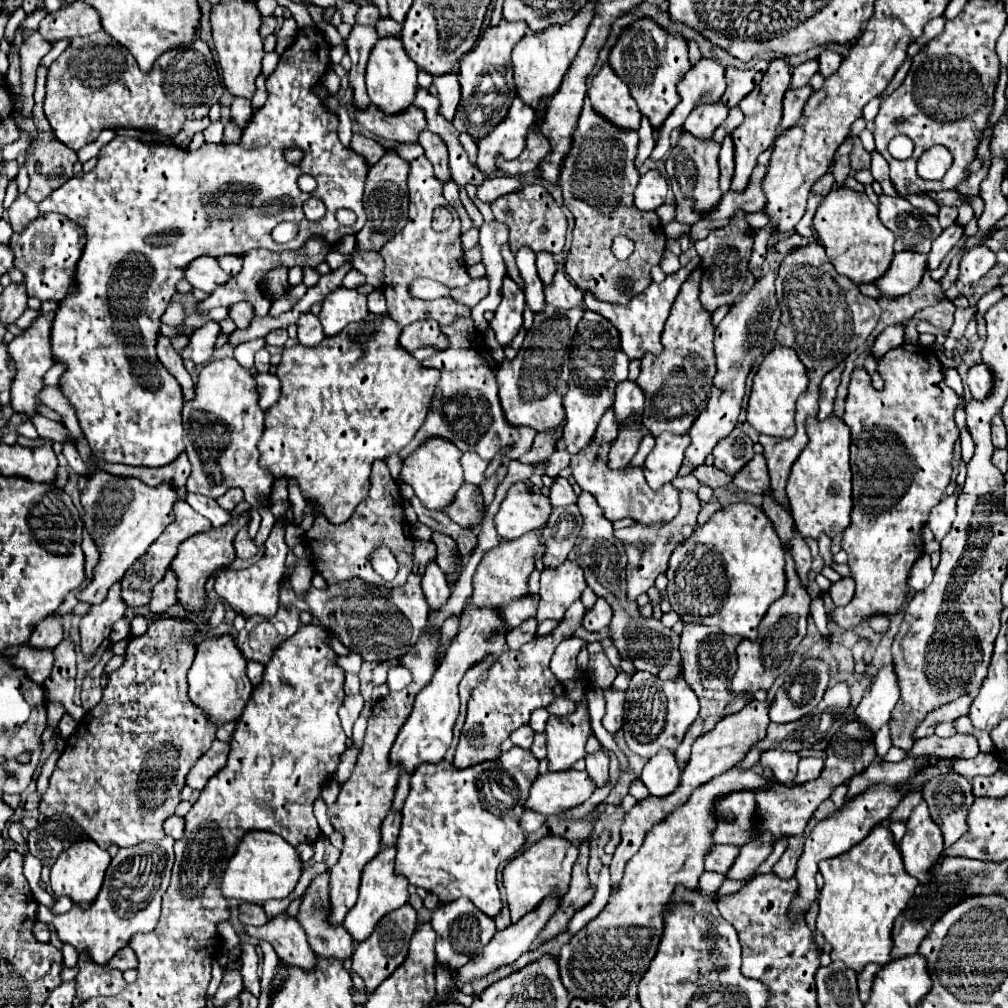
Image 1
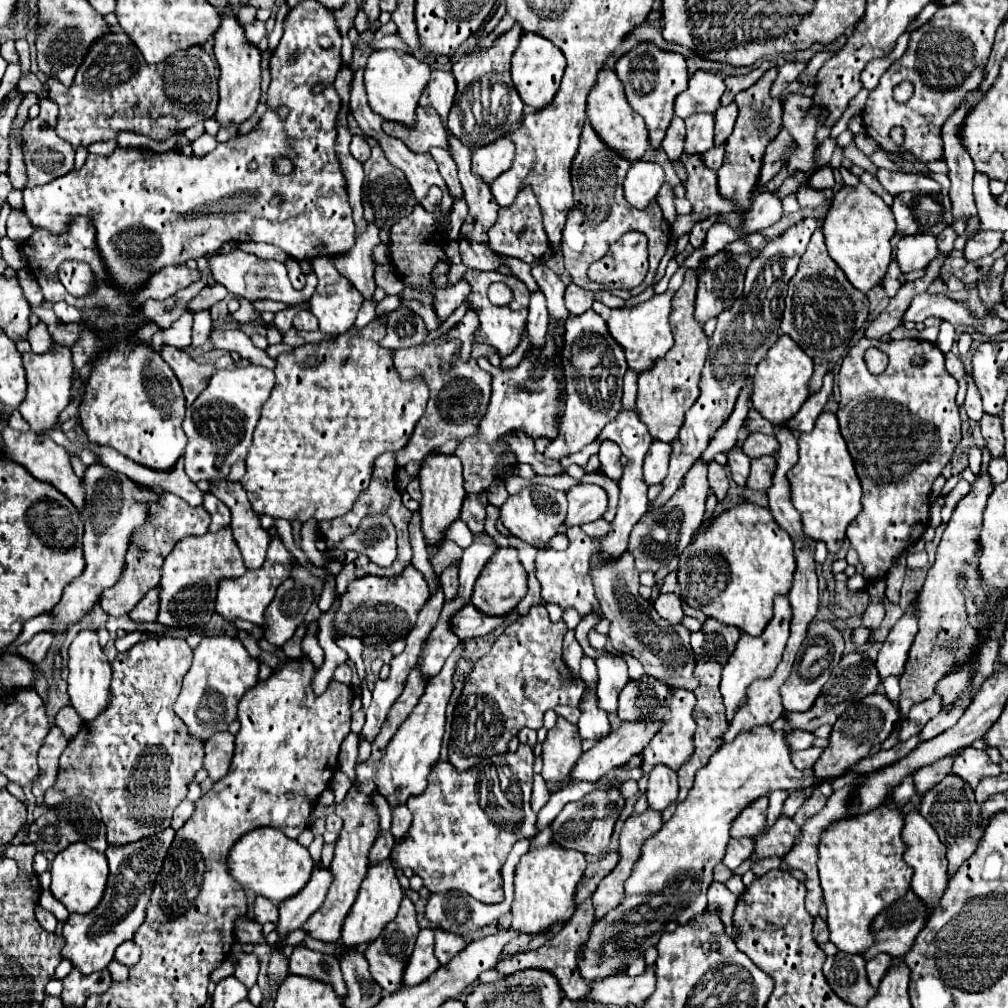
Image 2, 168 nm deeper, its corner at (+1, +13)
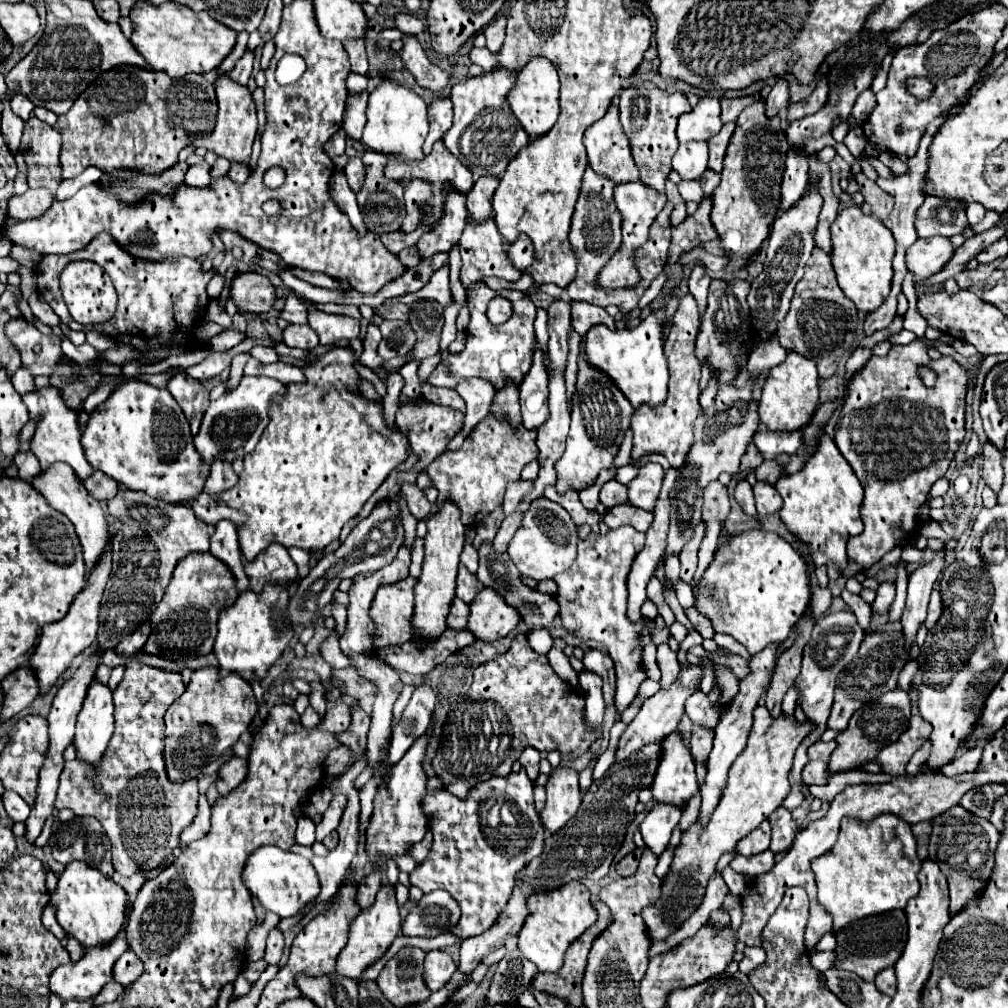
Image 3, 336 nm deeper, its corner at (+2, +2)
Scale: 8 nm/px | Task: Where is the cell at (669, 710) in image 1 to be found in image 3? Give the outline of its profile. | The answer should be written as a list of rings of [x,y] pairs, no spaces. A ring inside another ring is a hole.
[[[670,733],[666,739],[662,739],[660,747],[660,761],[650,791],[656,801],[674,803],[680,807],[698,789],[694,773],[696,765],[682,733]]]

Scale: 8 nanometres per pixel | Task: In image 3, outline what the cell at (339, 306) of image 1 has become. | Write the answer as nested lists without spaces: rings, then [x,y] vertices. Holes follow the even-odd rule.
[[[314,303],[308,305],[308,325],[318,333],[320,345],[332,345],[340,339],[356,339],[360,335],[360,321],[348,315],[320,311]]]

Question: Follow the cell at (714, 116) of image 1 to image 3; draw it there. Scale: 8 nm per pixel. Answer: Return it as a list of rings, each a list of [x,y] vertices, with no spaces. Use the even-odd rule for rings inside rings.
[[[706,141],[680,143],[672,165],[682,179],[700,177],[708,169],[708,143]]]

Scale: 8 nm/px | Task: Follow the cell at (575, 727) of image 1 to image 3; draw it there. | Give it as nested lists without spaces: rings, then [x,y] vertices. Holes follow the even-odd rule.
[[[558,765],[548,775],[546,807],[540,811],[540,819],[550,833],[562,829],[582,803],[582,791],[578,785],[578,771],[566,765]]]

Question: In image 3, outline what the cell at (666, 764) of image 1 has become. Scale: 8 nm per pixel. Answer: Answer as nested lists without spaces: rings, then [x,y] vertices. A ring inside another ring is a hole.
[[[658,803],[646,813],[646,819],[640,825],[644,843],[656,853],[660,855],[664,851],[664,847],[670,841],[672,829],[678,825],[682,811],[672,805],[672,803]]]

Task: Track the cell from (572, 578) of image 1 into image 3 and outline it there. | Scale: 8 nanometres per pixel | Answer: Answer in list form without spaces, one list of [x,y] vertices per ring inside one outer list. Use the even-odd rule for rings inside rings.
[[[620,527],[614,531],[608,531],[608,535],[588,535],[588,539],[578,541],[578,557],[576,557],[574,565],[554,577],[554,581],[558,585],[554,597],[558,603],[558,615],[562,619],[562,625],[582,641],[602,645],[604,649],[608,649],[610,657],[614,659],[616,677],[618,677],[618,681],[616,681],[616,709],[618,711],[624,711],[632,703],[632,699],[638,693],[640,683],[646,679],[646,673],[640,665],[642,647],[638,645],[638,635],[642,631],[642,625],[632,625],[626,615],[628,598],[626,577],[630,573],[630,565],[632,565],[636,553],[642,547],[644,547],[644,533],[640,533],[632,527]]]

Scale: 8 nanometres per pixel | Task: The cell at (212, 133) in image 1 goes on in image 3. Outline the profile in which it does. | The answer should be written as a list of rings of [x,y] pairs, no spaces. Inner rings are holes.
[[[204,161],[192,165],[186,173],[184,183],[192,185],[192,187],[206,187],[210,183],[210,165],[204,163]]]

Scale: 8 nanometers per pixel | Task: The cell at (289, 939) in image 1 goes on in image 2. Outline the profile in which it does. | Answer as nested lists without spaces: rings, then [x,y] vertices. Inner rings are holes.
[[[295,946],[289,958],[289,974],[307,976],[307,978],[331,984],[335,994],[341,1000],[347,998],[347,986],[345,986],[337,956],[327,956],[321,952],[313,952],[305,946]]]

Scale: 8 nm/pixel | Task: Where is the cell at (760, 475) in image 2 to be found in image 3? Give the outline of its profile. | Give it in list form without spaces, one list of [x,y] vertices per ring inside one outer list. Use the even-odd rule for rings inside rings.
[[[756,481],[756,485],[754,485],[754,499],[756,499],[758,515],[768,515],[768,513],[780,511],[782,497],[776,491],[776,485],[774,483]]]

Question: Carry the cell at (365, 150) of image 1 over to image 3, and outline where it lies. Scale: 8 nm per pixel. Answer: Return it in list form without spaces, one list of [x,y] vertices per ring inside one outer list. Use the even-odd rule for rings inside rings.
[[[350,157],[348,163],[346,163],[346,167],[344,167],[344,175],[348,177],[350,189],[356,193],[362,187],[362,181],[364,181],[364,165],[362,165],[362,159],[360,157]]]

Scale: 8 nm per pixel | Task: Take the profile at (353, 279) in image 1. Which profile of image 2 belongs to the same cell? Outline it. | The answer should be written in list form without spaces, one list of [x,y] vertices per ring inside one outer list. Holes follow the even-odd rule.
[[[369,224],[365,232],[357,238],[353,250],[335,258],[337,272],[349,278],[349,282],[357,286],[357,290],[365,300],[373,300],[373,292],[375,292],[375,280],[373,280],[375,268],[371,260],[371,250],[377,244],[379,244],[379,228],[375,224]]]

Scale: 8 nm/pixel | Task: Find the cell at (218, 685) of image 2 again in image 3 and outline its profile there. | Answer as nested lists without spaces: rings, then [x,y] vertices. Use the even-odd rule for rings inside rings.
[[[202,667],[192,673],[186,693],[166,711],[166,771],[172,781],[198,777],[202,767],[216,761],[240,739],[258,711],[258,701],[248,681],[238,673],[220,677],[218,667]]]

